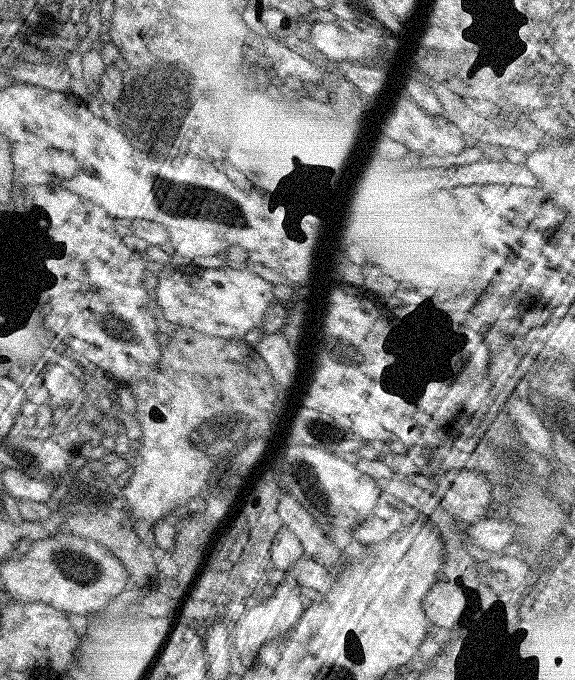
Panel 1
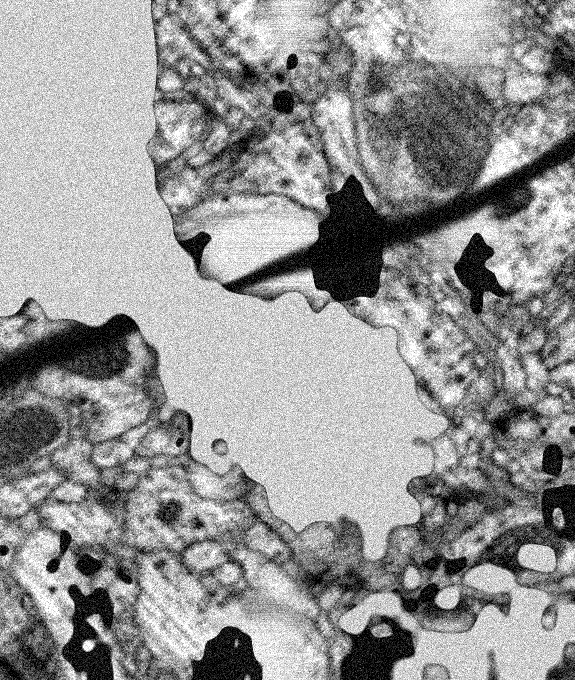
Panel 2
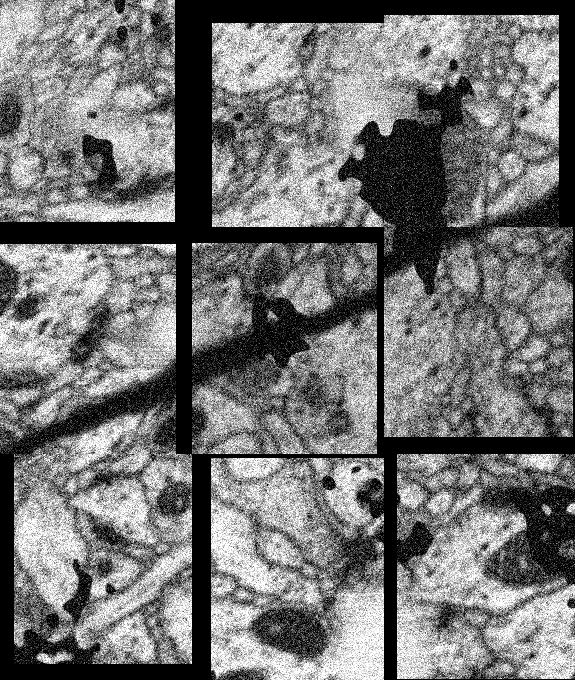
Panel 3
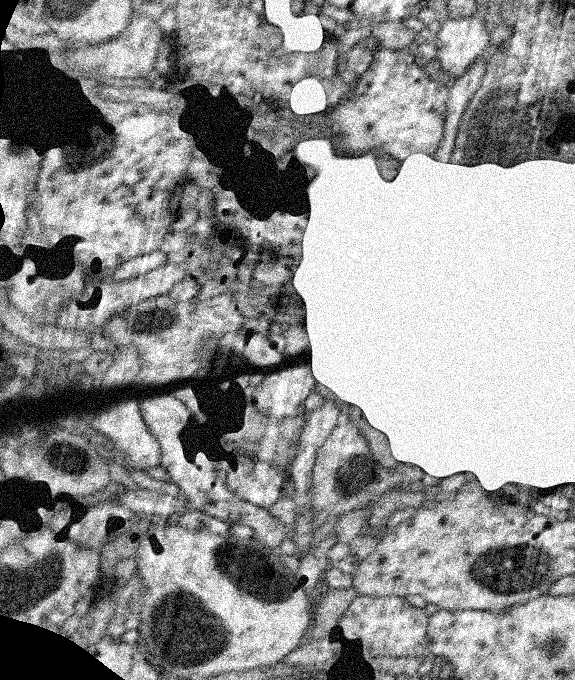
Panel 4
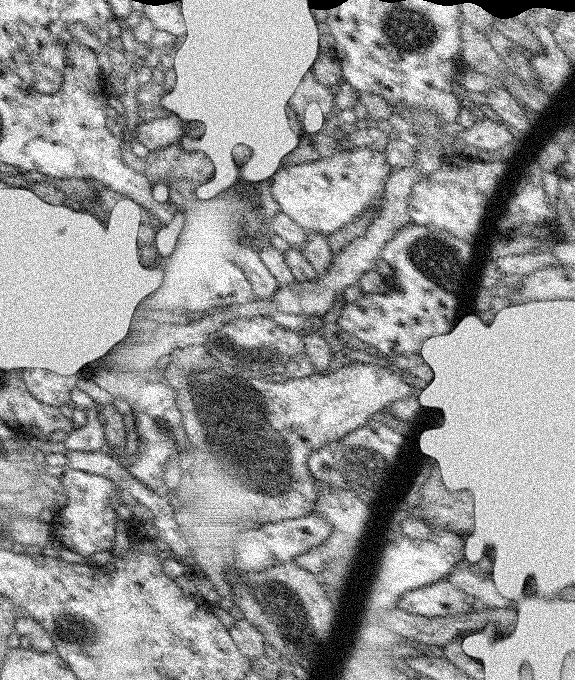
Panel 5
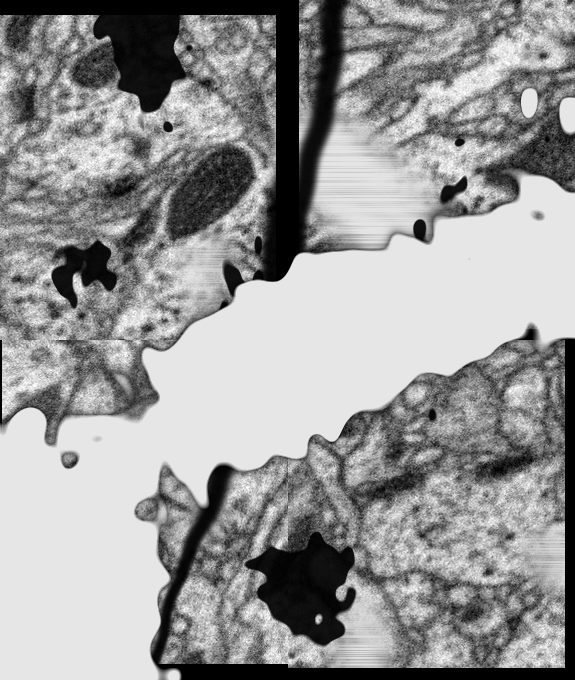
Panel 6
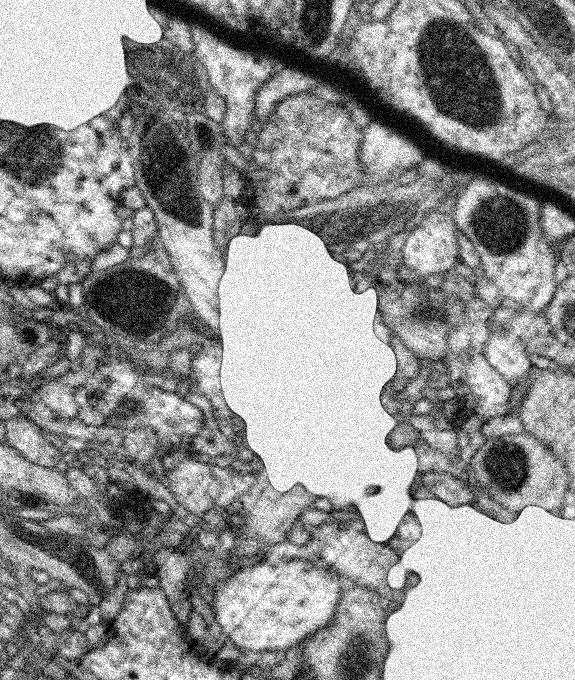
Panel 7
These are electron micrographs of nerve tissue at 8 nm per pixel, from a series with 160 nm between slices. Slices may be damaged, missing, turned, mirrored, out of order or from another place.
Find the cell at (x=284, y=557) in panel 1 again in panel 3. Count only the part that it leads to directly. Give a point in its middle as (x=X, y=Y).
(x=277, y=547)

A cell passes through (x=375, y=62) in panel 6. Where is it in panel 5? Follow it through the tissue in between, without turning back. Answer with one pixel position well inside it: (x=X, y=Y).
(x=320, y=196)

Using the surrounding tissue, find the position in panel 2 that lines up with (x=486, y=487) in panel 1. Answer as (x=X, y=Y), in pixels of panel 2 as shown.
(x=62, y=467)

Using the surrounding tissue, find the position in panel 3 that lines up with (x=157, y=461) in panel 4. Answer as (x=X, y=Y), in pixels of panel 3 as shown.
(x=175, y=532)

